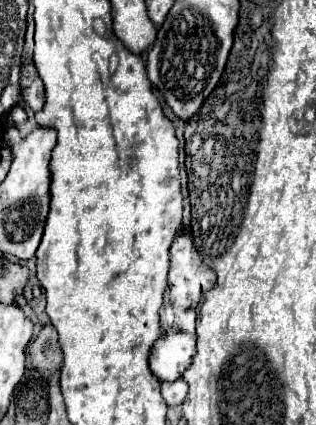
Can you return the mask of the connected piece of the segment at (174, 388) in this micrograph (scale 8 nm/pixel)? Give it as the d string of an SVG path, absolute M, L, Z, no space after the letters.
M178 379L174 383L162 383L162 397L170 407L182 405L182 401L186 399L186 393L188 393L188 385L184 379Z

